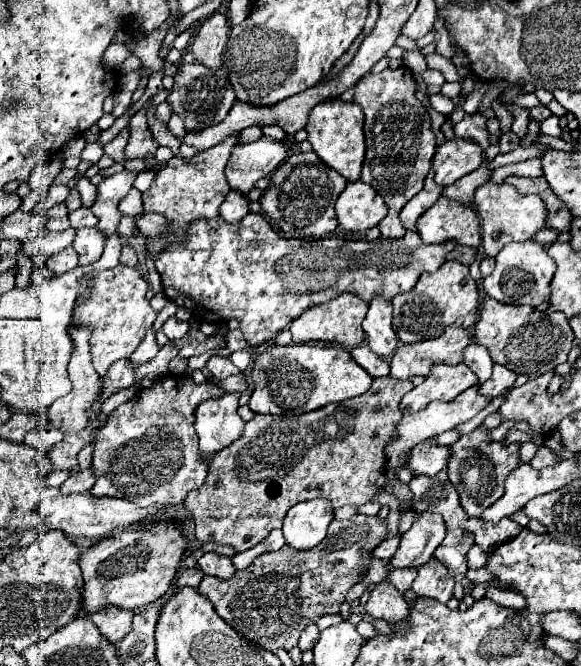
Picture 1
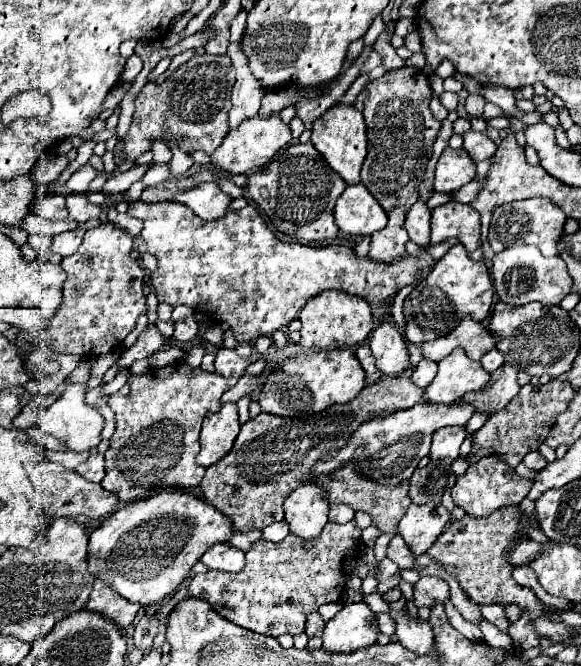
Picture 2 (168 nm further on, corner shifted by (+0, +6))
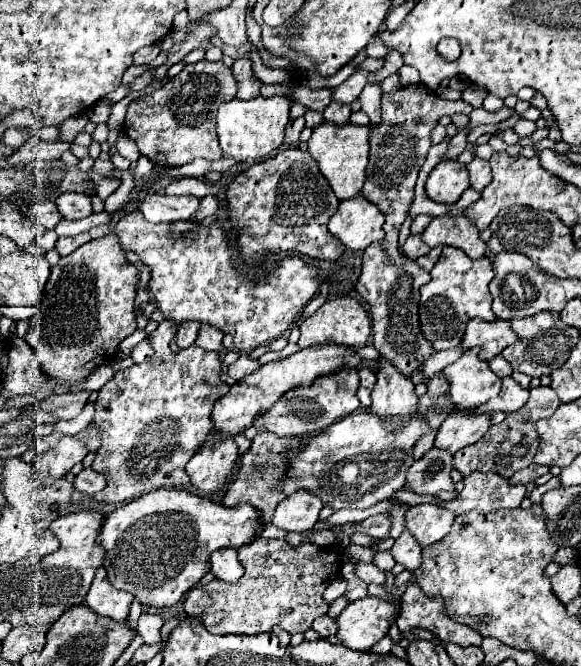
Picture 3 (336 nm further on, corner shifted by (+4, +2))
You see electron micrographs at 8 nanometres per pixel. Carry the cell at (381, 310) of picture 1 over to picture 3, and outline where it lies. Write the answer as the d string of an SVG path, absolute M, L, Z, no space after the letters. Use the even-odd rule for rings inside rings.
M383 355L379 357L379 367L375 371L377 383L371 391L371 413L379 417L393 417L393 415L415 415L415 389L413 381L403 375L389 359Z

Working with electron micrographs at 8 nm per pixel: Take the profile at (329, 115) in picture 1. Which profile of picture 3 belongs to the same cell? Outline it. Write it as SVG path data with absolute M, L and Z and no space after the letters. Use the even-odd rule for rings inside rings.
M323 121L321 125L313 127L313 135L309 139L309 153L317 161L319 171L327 177L337 199L341 201L353 199L355 195L361 193L365 167L369 161L369 127L367 125L353 125L353 123L335 125L335 123Z

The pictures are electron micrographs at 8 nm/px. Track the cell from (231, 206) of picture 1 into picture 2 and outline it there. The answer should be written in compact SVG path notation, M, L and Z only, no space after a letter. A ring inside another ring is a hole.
M201 183L183 193L177 193L175 203L189 207L201 219L219 219L227 213L231 199L215 183Z

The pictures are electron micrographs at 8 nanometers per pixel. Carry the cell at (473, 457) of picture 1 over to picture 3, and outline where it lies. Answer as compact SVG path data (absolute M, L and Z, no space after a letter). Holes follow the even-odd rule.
M473 471L465 477L463 491L451 501L442 501L441 507L463 515L469 511L491 513L499 509L519 507L525 497L525 485L513 485L509 479L491 471Z

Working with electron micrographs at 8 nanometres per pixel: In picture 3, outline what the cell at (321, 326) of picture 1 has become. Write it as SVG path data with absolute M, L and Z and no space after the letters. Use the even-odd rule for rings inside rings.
M337 297L337 299L329 299L325 301L323 307L319 307L311 317L307 317L301 327L301 337L299 337L299 347L313 347L313 345L323 345L323 343L335 343L335 345L343 345L343 347L363 347L367 345L367 339L371 335L371 321L367 317L367 311L363 309L363 305L353 299L353 297Z

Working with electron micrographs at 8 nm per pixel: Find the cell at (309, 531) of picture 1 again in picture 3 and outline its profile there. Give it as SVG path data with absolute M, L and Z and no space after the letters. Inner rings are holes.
M299 489L277 505L273 515L273 525L295 533L313 529L313 525L319 521L321 507L323 501L315 493Z

